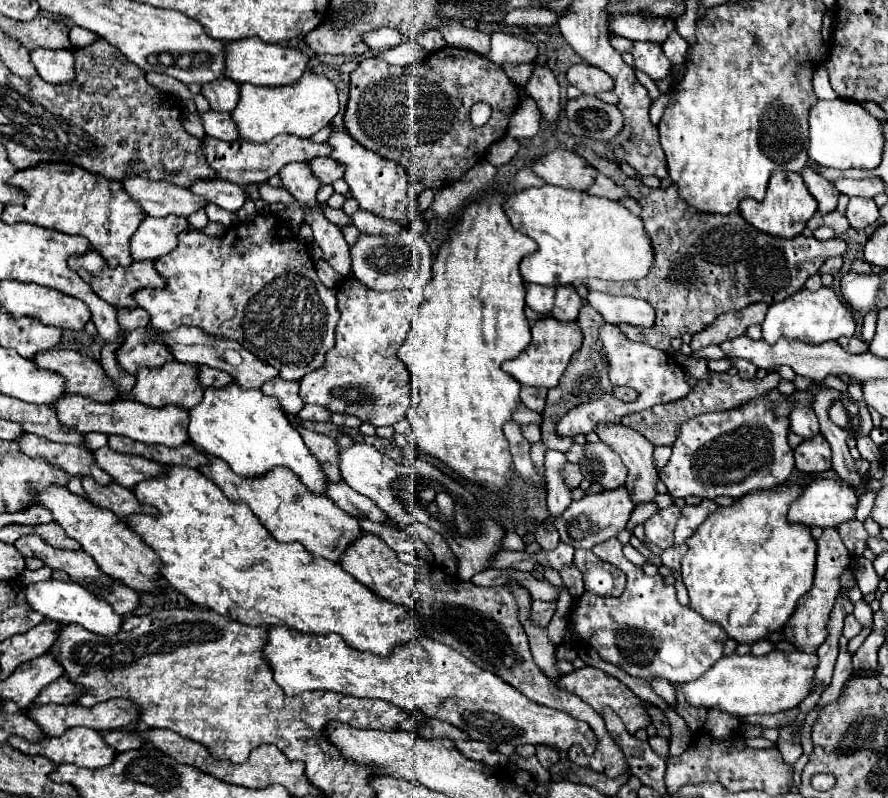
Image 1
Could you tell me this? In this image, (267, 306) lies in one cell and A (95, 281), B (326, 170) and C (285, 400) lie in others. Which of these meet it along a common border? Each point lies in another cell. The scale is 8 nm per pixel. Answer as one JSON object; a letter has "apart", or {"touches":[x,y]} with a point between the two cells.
{"A":{"touches":[149,286]},"B":"apart","C":{"touches":[287,379]}}

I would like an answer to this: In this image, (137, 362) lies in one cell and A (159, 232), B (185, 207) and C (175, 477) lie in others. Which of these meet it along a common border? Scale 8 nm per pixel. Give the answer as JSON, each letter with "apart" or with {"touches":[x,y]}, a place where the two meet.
{"A":"apart","B":"apart","C":"apart"}

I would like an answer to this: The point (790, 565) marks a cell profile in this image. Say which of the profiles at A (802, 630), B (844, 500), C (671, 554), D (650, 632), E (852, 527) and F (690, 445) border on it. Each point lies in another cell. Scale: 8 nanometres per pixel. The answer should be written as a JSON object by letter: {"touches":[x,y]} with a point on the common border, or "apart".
{"A":{"touches":[808,590]},"B":{"touches":[788,510]},"C":{"touches":[683,555]},"D":{"touches":[709,622]},"E":"apart","F":{"touches":[761,490]}}

